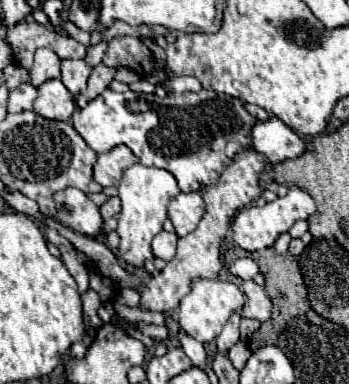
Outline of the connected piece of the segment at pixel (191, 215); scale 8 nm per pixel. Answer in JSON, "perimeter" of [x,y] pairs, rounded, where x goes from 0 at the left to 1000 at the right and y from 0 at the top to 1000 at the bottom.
{"perimeter":[[[519,500],[513,510],[490,516],[479,531],[484,547],[484,573],[501,589],[507,615],[536,615],[553,604],[587,552],[587,526],[570,500]]]}

